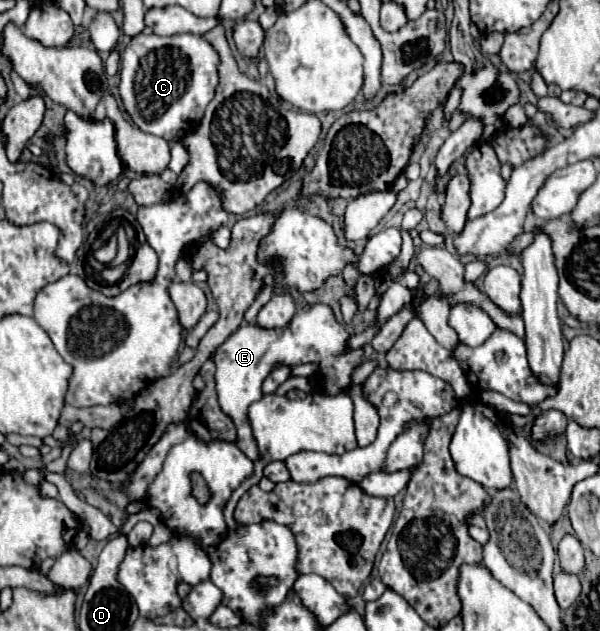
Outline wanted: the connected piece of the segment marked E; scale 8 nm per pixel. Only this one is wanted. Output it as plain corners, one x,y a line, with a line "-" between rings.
313,305
301,309
291,325
285,325
283,329
259,329
257,325
241,325
219,349
215,351
215,365
217,365
217,397
219,407
223,413
227,413
235,427
237,427
237,447
251,459
259,461
261,453
257,447
257,441
251,431
251,423
247,419
247,409
253,401
261,399
261,385
265,377
271,373
271,369
279,363
285,365
299,365
299,363
317,363
317,381
319,391
323,393
341,393
349,389
351,385
351,373
361,363
363,351
345,351
349,333
343,329
341,323
335,321
333,311
327,305

